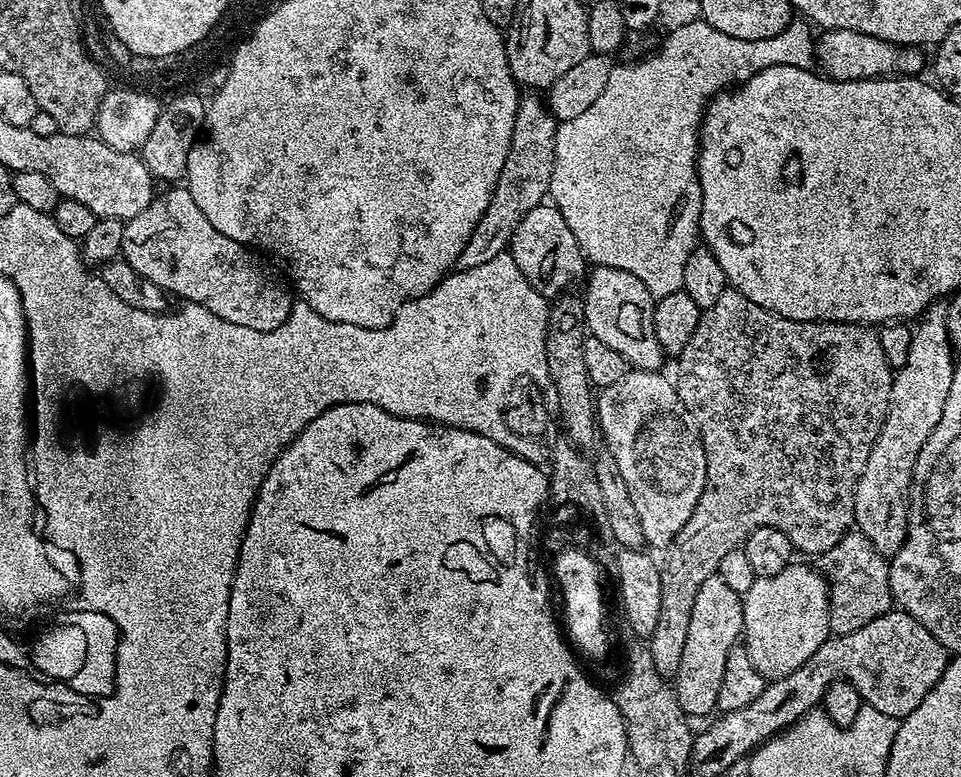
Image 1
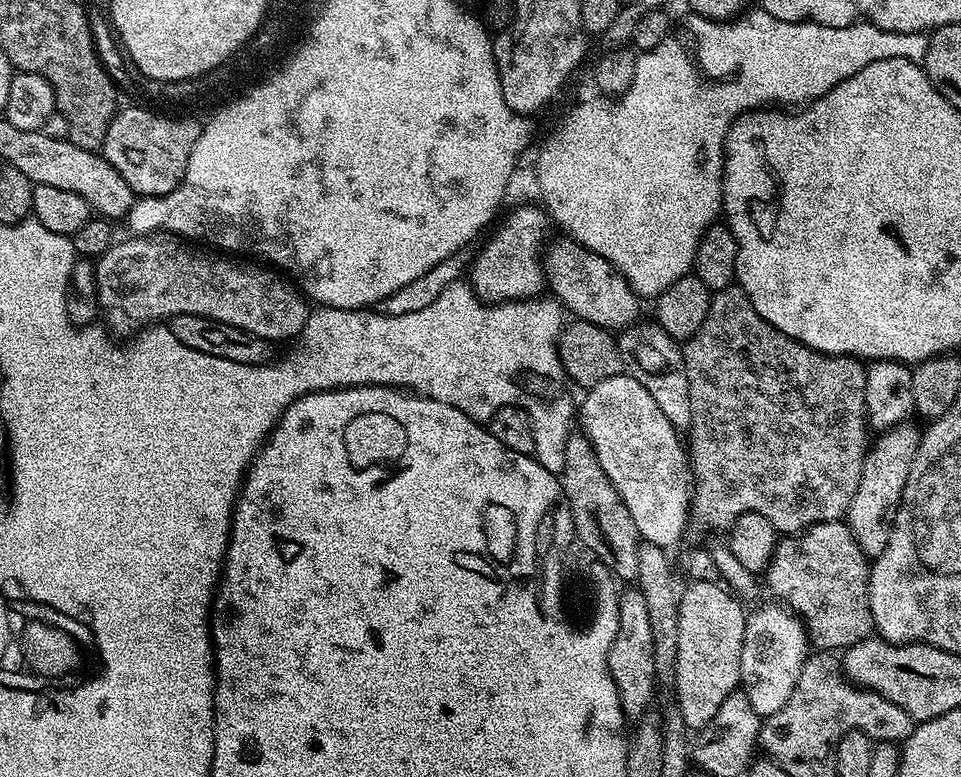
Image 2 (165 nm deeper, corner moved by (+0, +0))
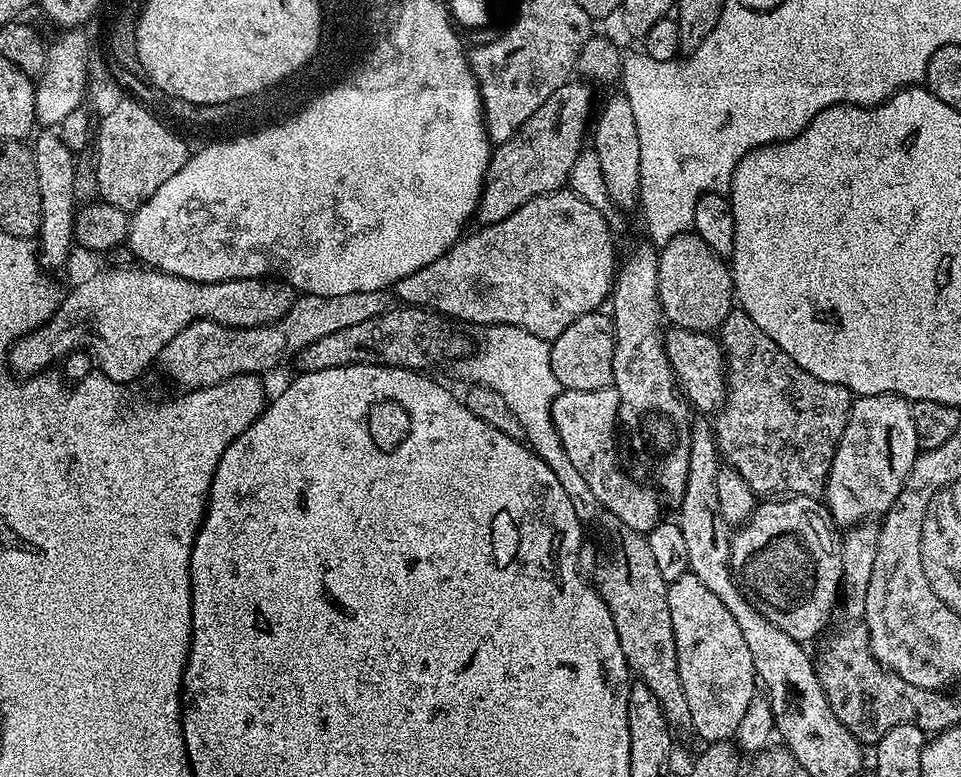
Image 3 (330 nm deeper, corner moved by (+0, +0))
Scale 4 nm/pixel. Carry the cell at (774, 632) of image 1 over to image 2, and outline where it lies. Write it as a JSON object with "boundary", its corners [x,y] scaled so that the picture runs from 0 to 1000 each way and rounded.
{"boundary":[[[812,775],[795,777],[787,789],[777,794],[772,821],[772,857],[770,878],[780,909],[792,924],[805,919],[822,903],[830,867],[843,843],[841,810],[837,799],[823,782]]]}

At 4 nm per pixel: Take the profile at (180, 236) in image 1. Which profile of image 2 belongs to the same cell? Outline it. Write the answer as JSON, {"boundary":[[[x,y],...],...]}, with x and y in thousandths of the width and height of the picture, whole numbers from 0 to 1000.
{"boundary":[[[178,301],[134,302],[132,308],[126,314],[125,310],[118,313],[98,340],[103,400],[107,409],[109,407],[112,411],[111,421],[126,427],[130,435],[136,434],[151,420],[174,414],[185,404],[206,404],[215,412],[235,414],[235,420],[248,420],[248,425],[256,425],[280,440],[303,439],[318,420],[322,387],[282,344],[272,342],[254,332],[242,332],[237,327],[226,327],[224,323],[211,324],[208,319],[199,319],[196,315],[199,313]]]}

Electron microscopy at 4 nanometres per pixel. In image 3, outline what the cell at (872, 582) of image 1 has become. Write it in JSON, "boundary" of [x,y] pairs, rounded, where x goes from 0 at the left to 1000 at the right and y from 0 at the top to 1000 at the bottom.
{"boundary":[[[847,638],[799,641],[788,647],[780,667],[761,686],[760,723],[762,740],[790,776],[799,798],[822,821],[842,826],[862,803],[875,771],[876,694],[875,681],[866,669],[861,649]]]}

